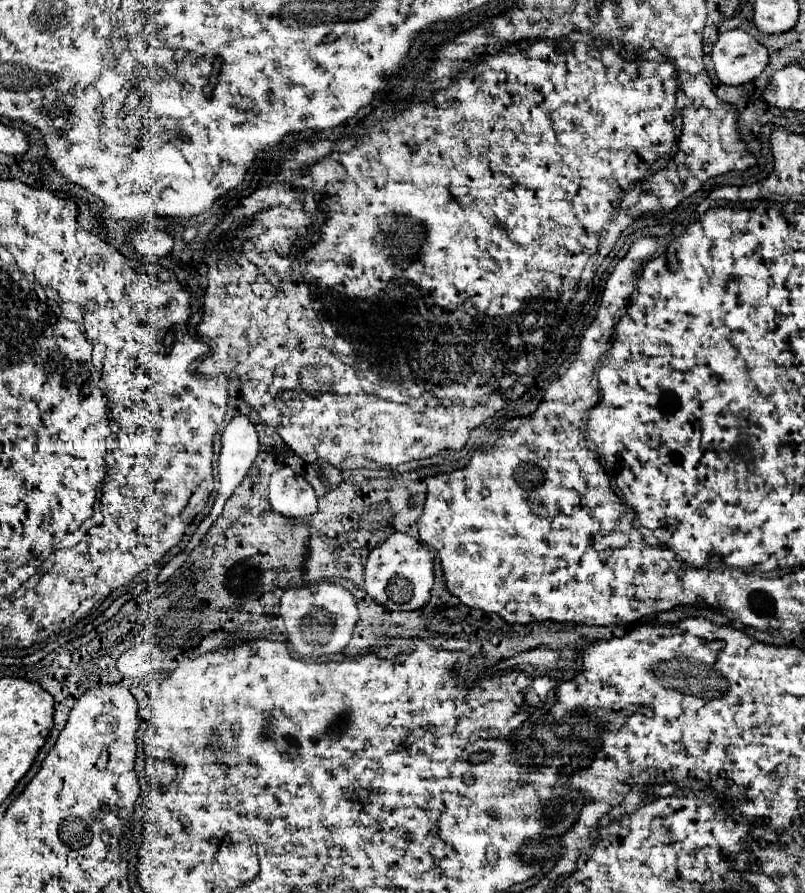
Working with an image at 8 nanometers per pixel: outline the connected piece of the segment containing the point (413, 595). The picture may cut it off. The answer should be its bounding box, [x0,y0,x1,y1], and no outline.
[365,534,433,612]

